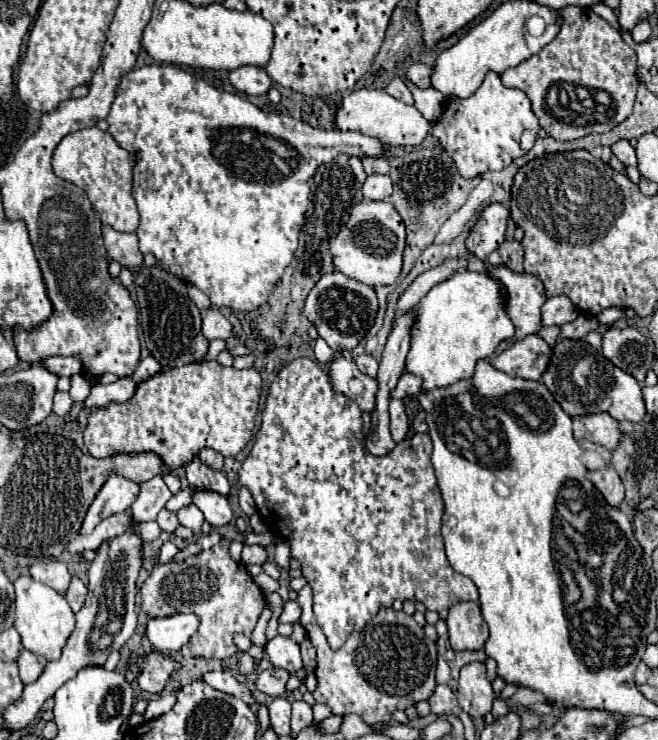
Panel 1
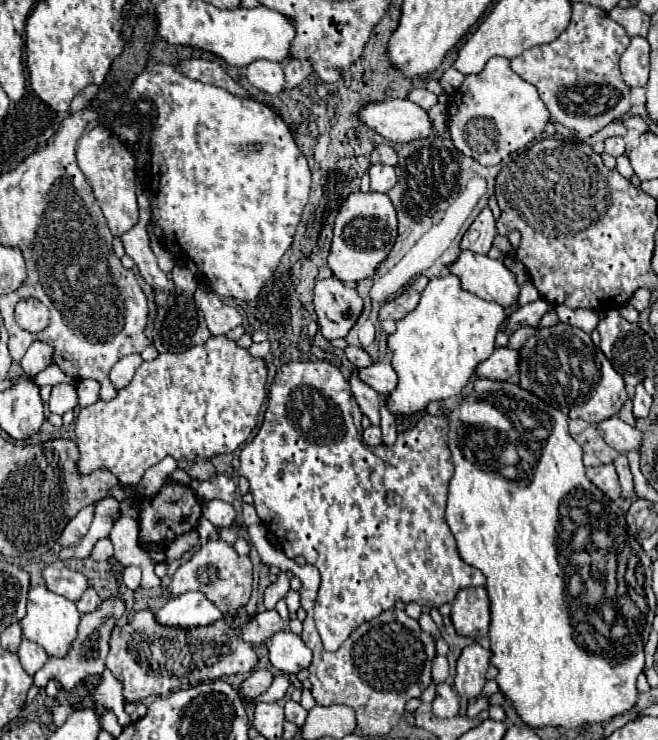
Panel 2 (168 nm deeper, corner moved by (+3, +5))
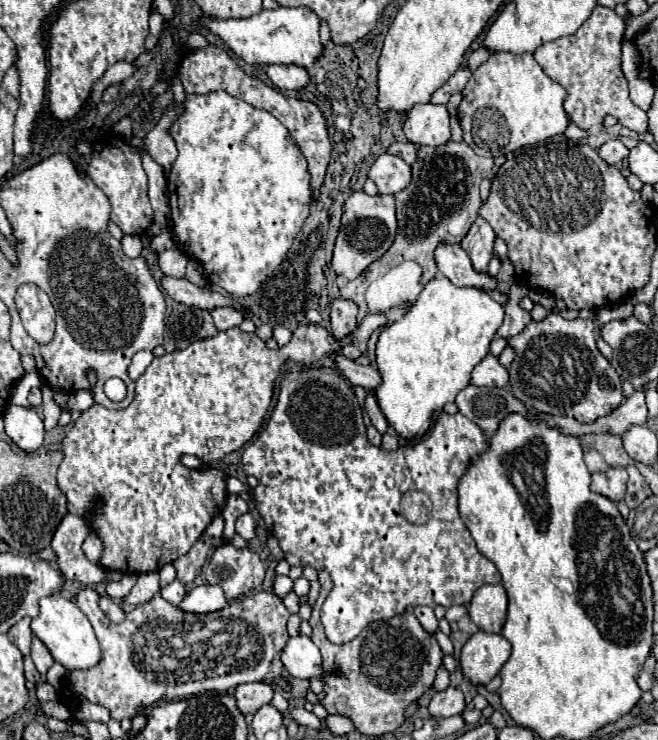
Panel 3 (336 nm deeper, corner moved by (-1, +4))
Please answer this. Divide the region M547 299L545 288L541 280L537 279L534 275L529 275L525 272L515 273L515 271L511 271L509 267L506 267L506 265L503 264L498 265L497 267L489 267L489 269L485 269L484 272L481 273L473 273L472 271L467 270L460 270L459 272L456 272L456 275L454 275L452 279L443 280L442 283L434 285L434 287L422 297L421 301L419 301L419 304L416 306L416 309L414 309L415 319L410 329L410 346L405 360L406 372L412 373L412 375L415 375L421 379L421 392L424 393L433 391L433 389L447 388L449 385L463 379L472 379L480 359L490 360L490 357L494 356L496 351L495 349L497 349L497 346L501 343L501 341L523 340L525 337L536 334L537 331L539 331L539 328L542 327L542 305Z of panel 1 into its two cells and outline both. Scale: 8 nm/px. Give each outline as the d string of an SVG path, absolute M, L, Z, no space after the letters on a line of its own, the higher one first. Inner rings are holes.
M503 264L484 272L502 284L506 292L506 313L515 327L513 341L536 334L542 327L542 305L548 299L543 282L525 272L515 273Z
M460 270L452 279L434 285L414 309L410 346L405 360L407 373L422 381L421 392L447 388L463 379L472 379L480 359L490 360L501 341L513 341L515 327L505 307L502 284L485 272Z

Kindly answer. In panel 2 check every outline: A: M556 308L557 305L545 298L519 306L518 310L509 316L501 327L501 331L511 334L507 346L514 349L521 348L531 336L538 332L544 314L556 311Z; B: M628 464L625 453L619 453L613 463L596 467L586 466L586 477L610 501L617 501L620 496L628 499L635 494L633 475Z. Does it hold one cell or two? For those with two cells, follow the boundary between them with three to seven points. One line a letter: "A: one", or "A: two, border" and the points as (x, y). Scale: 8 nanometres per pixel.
A: two, border (538, 327), (523, 325), (511, 335)
B: two, border (613, 463), (618, 476), (621, 495)

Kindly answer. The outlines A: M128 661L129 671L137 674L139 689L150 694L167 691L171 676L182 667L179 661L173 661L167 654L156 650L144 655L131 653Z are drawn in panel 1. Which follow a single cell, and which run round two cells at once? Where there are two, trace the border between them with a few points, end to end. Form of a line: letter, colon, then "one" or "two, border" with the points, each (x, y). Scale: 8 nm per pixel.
A: one

